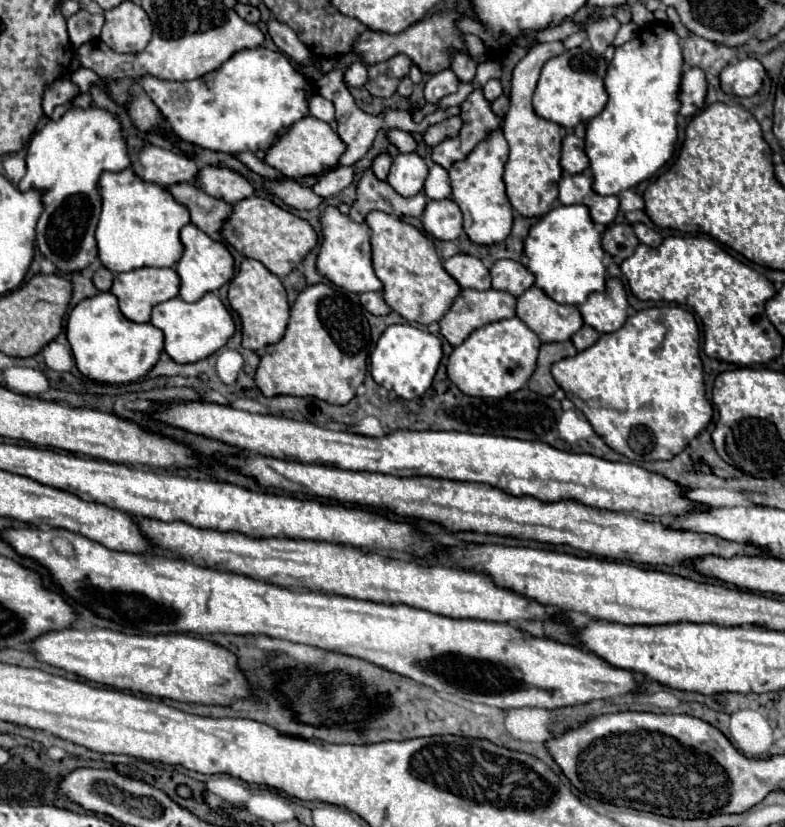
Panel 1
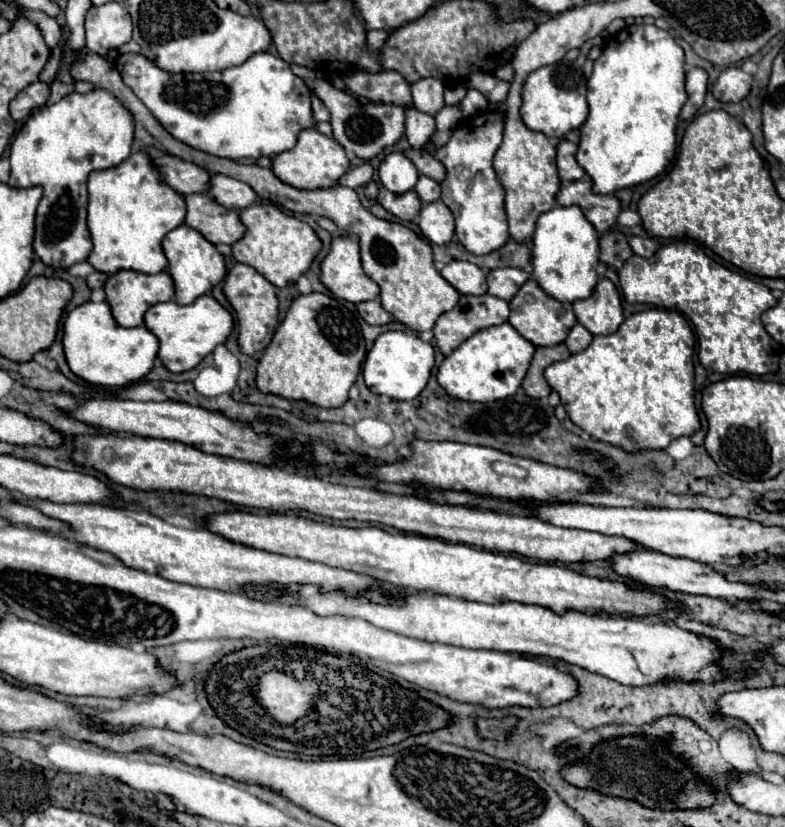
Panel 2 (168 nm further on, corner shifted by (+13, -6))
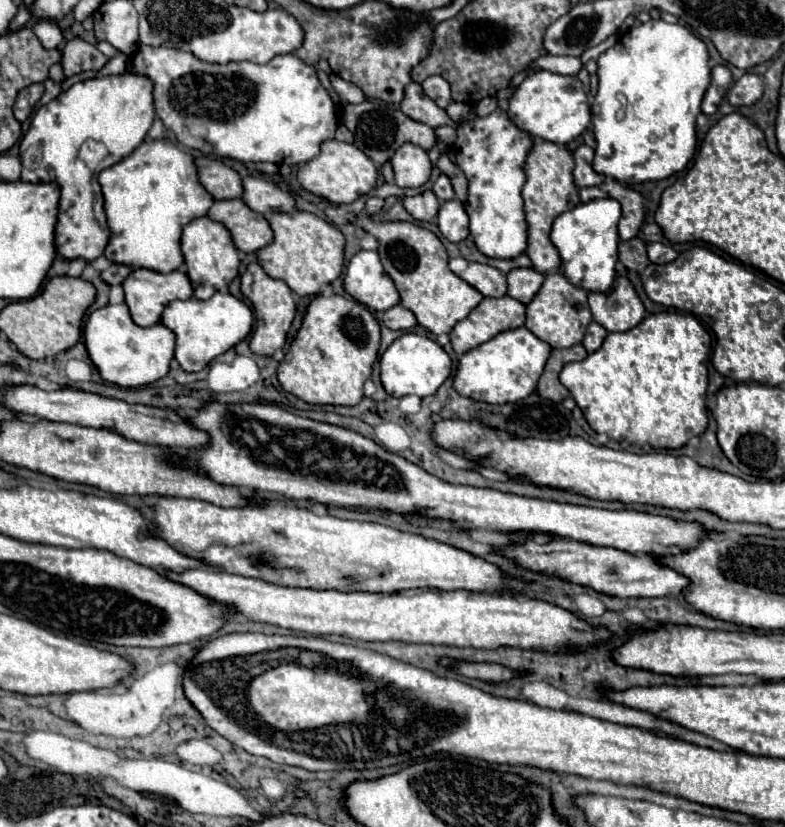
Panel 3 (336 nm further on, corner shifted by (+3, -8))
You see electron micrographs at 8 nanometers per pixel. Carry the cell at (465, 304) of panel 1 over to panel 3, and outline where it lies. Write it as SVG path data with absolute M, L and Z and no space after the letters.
M511 296L483 298L469 316L455 324L449 338L453 350L461 356L467 350L491 340L499 332L519 328L525 324L525 304Z

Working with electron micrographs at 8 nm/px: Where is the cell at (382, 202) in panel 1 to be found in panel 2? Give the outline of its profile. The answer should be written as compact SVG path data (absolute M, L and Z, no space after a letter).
M381 188L377 202L401 220L415 220L423 206L415 190L409 190L405 194L395 194L395 192L389 192L387 188Z

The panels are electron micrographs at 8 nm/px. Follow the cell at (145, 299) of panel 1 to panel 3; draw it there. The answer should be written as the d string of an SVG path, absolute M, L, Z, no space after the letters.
M137 268L137 270L131 270L131 274L123 280L123 290L125 290L125 302L129 306L129 312L131 312L131 318L137 326L153 326L159 322L161 318L161 312L163 308L173 302L173 300L187 300L193 296L193 288L191 288L191 282L187 278L185 272L169 272L169 274L159 274L159 272L153 272L153 270L145 270L145 268Z

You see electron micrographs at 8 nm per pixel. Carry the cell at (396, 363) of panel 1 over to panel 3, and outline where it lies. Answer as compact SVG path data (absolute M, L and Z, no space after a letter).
M403 334L399 336L381 356L381 382L387 394L401 398L407 394L425 398L437 392L437 388L445 382L445 378L451 374L451 358L447 352L431 338L419 336L419 334Z

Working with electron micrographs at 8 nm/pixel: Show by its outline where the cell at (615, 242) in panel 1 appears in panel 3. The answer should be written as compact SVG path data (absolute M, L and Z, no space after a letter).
M631 238L627 242L619 242L619 262L629 270L629 272L643 272L645 266L649 264L645 242L641 238Z

